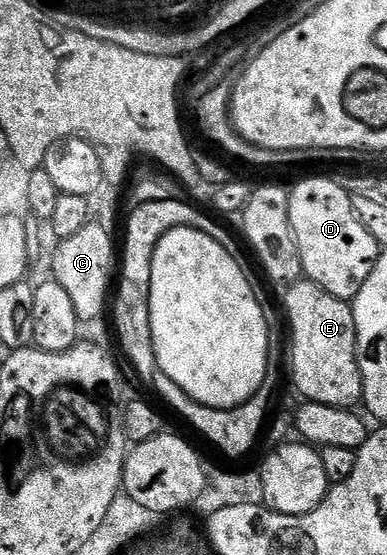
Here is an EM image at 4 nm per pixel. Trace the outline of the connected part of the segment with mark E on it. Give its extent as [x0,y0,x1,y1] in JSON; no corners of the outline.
[287,277,363,408]

